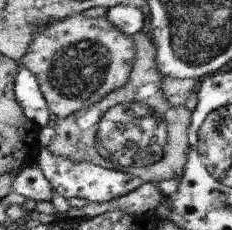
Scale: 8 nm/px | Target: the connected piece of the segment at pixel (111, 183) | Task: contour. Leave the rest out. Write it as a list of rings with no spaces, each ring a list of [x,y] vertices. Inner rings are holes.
[[[48,146],[40,148],[37,155],[37,164],[41,168],[46,182],[49,182],[53,186],[53,189],[65,198],[75,196],[84,197],[90,200],[90,202],[92,200],[108,202],[109,200],[114,200],[114,198],[127,195],[143,183],[138,177],[132,174],[114,171],[86,161],[72,164],[65,157],[56,157],[56,155],[53,155]]]

